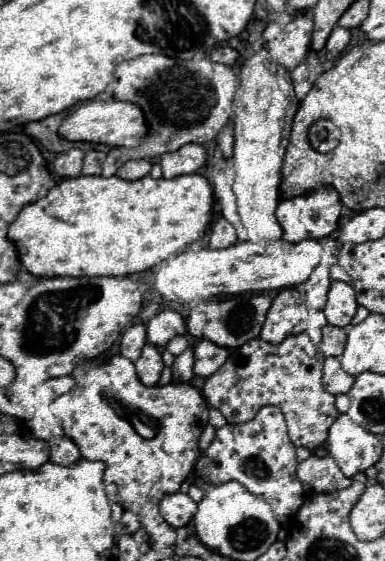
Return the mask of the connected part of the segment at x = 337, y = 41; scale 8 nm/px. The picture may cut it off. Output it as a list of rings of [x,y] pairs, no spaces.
[[[337,25],[333,33],[327,39],[327,51],[333,55],[341,55],[345,51],[351,40],[351,32],[347,27]]]

